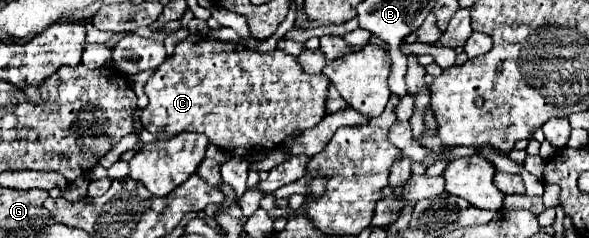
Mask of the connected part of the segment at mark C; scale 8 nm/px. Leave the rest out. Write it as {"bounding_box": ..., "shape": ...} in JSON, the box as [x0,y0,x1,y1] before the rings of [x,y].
{"bounding_box":[141,34,329,158],"shape":[[[189,34],[175,46],[173,56],[169,56],[147,80],[145,94],[149,98],[149,106],[141,112],[141,124],[157,140],[173,138],[181,132],[201,132],[213,146],[231,156],[243,158],[259,152],[271,152],[291,132],[317,126],[325,116],[327,88],[329,82],[321,74],[311,76],[303,72],[297,58],[283,50],[259,54],[253,50],[239,50],[239,44]]]}

